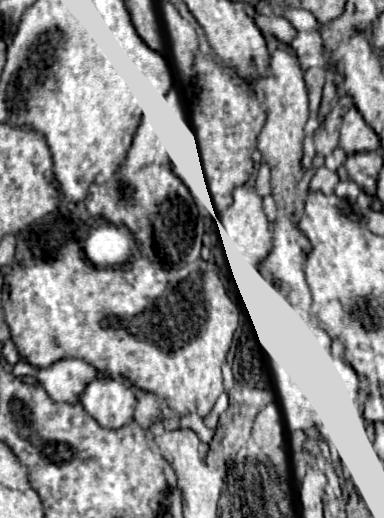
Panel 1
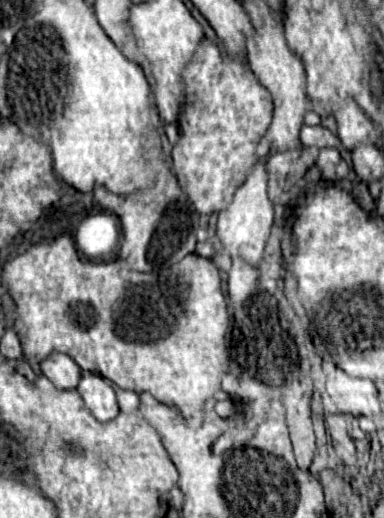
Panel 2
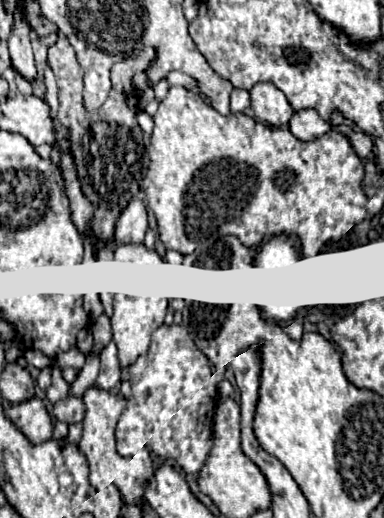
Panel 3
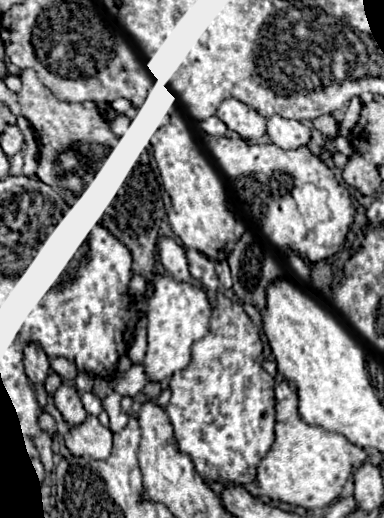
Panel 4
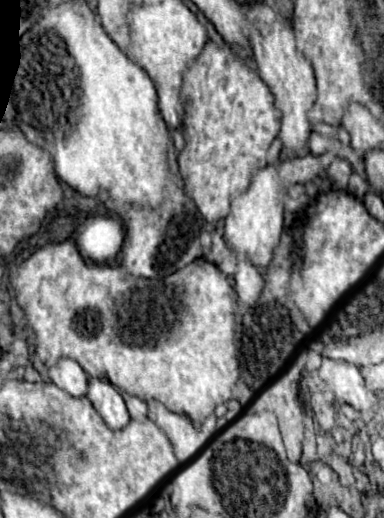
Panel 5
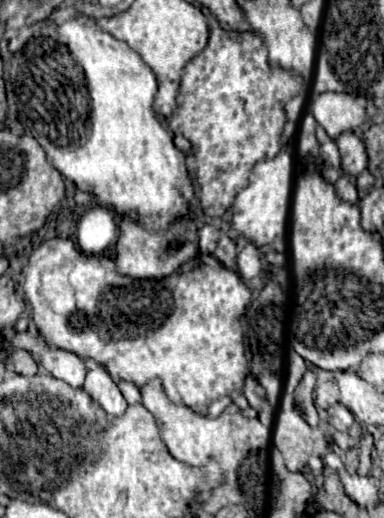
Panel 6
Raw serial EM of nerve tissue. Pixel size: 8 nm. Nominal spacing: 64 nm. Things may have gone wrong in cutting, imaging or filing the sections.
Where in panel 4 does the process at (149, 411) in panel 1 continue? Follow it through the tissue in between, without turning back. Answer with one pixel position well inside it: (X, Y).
(213, 125)

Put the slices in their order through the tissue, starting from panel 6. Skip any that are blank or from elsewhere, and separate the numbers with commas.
6, 4, 5, 2, 3, 1

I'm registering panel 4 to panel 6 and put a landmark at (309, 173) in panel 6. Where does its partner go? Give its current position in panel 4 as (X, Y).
(103, 376)

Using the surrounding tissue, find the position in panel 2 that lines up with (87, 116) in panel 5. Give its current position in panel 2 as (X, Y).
(83, 112)

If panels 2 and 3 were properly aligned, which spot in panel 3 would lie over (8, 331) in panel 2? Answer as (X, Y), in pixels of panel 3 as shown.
(364, 157)

